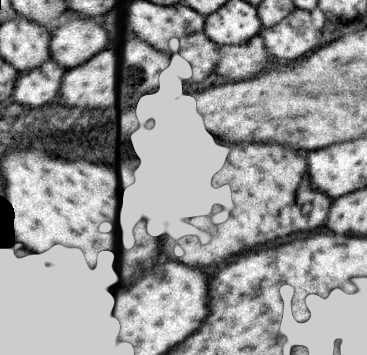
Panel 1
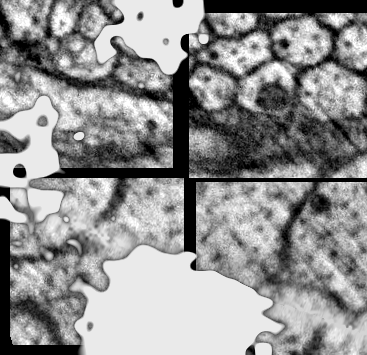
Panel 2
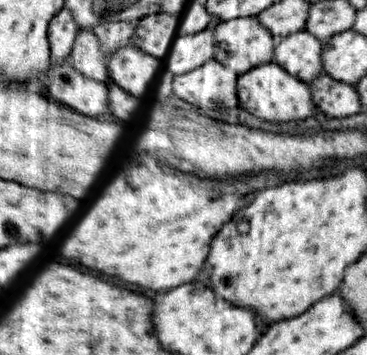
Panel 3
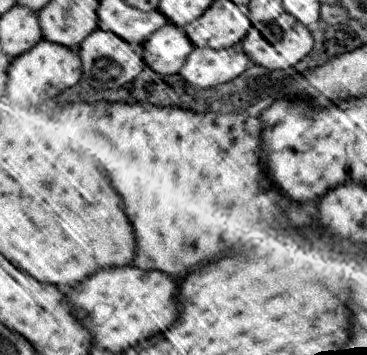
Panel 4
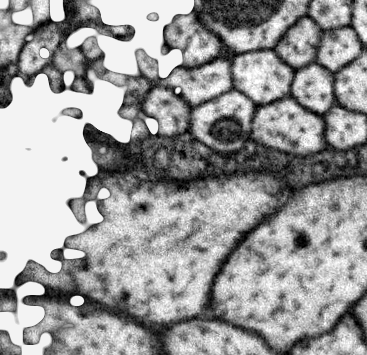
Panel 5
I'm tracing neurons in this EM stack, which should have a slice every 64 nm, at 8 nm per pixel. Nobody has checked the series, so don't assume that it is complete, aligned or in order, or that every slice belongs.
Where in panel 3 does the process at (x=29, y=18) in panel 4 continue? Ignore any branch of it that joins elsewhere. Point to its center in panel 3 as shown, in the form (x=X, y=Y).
(x=301, y=54)

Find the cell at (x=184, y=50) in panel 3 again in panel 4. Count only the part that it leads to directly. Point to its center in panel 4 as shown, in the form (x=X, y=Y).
(x=132, y=25)

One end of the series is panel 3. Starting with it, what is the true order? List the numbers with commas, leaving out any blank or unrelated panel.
3, 1, 2, 5, 4

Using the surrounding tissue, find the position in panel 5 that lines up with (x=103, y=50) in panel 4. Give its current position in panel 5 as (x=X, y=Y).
(x=233, y=108)

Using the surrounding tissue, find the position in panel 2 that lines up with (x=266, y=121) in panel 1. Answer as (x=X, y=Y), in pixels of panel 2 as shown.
(x=126, y=142)

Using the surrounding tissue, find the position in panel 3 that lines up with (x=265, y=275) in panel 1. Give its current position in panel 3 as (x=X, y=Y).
(x=101, y=299)

